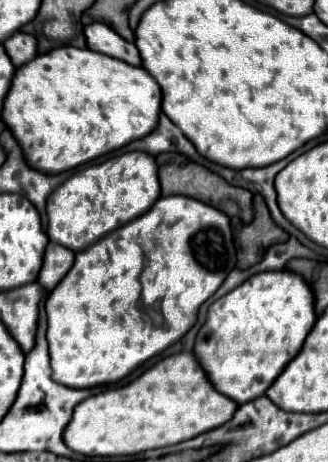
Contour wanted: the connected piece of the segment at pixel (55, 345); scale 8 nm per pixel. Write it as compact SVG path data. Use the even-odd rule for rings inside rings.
M170 195L170 197L160 197L154 207L150 211L146 211L144 215L136 217L134 221L130 221L128 225L124 225L122 229L118 229L118 239L114 235L106 237L106 239L100 239L96 241L94 245L82 249L76 253L74 257L74 265L72 269L66 273L66 277L50 291L50 297L46 301L46 315L48 315L48 329L46 329L46 339L48 339L48 349L50 349L50 367L52 367L52 377L54 381L58 381L60 385L66 385L66 387L72 387L72 389L86 389L86 387L96 387L96 385L102 385L102 383L116 383L120 379L124 379L128 373L132 373L138 365L142 365L144 361L148 361L150 357L162 353L166 347L170 347L172 343L176 343L194 323L196 323L196 315L198 315L198 307L208 299L212 297L214 291L218 291L218 287L222 285L222 281L226 279L226 275L234 269L236 265L236 249L234 249L234 243L232 243L232 231L230 231L230 219L220 213L218 209L202 203L202 201L196 201L192 197L182 197L182 195ZM124 231L132 233L132 231L138 231L142 237L138 237L138 243L132 247L134 249L122 249L124 247L124 241L122 235ZM148 245L160 245L164 247L164 251L160 249L160 257L156 257L156 253L152 253L148 249Z

